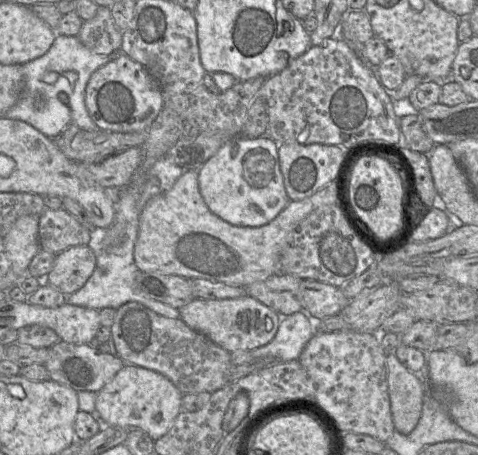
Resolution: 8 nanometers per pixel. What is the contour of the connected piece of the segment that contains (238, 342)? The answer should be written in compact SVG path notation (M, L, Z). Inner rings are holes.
M248 295L232 299L194 299L178 310L185 324L229 353L252 351L268 344L276 335L281 320L277 312Z

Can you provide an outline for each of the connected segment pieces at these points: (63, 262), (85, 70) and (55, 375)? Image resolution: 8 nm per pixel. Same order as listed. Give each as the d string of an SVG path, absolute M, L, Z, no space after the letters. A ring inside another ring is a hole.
M91 246L70 247L56 255L54 265L44 282L69 296L81 289L91 277L96 267L96 255Z
M57 35L43 56L23 64L22 94L3 117L24 121L49 138L59 136L72 126L88 131L99 129L85 106L86 85L97 69L121 53L96 54L84 46L77 36Z
M59 341L49 348L50 353L48 359L45 361L50 380L59 384L74 389L75 391L89 391L97 393L100 391L126 364L118 355L111 355L109 353L101 353L89 345L76 345Z

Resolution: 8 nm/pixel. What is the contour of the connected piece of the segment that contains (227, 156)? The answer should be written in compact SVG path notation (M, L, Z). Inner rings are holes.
M241 136L226 142L198 171L200 193L209 210L235 226L260 227L273 220L289 203L280 169L279 144L267 136L256 139Z

